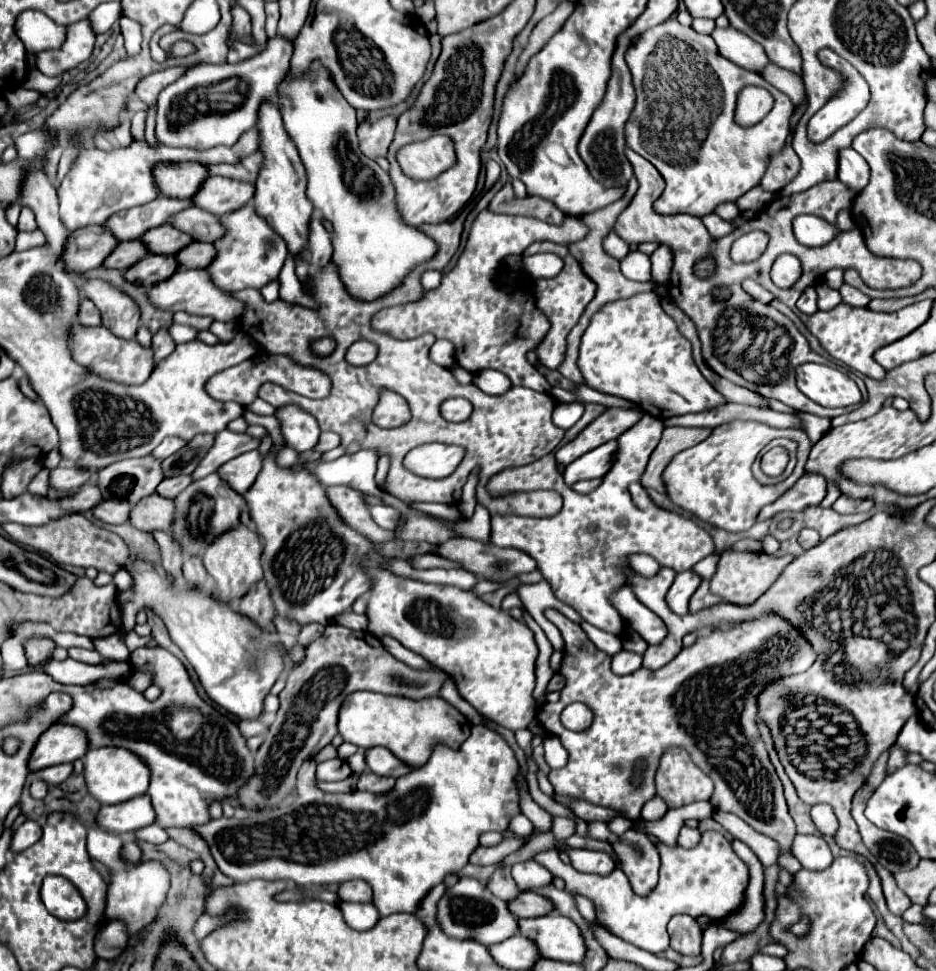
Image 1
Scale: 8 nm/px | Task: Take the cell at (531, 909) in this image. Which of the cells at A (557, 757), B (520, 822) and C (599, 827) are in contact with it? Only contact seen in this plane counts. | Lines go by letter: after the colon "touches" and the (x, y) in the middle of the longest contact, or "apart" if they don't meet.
A: apart
B: apart
C: apart

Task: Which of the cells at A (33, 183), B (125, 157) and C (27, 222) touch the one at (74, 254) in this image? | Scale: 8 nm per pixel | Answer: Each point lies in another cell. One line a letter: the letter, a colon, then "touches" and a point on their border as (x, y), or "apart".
A: touches (65, 246)
B: touches (87, 226)
C: apart

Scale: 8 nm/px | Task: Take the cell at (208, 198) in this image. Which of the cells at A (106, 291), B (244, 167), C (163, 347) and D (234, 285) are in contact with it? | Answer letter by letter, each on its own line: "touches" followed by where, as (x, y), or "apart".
A: apart
B: touches (232, 178)
C: apart
D: touches (237, 210)

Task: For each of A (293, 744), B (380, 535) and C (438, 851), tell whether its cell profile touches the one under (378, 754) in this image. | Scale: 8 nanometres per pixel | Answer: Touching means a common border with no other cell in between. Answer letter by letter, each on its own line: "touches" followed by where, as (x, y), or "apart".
A: apart
B: apart
C: touches (407, 774)

